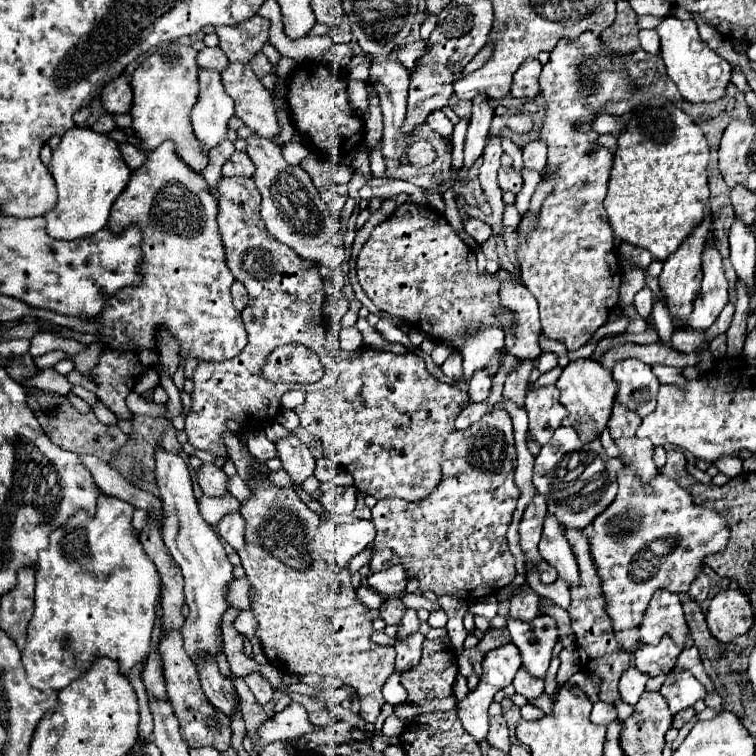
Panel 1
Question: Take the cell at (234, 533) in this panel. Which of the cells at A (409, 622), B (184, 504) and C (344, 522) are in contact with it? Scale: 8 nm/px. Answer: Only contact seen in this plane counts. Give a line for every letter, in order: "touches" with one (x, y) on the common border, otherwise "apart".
A: apart
B: touches (219, 536)
C: apart

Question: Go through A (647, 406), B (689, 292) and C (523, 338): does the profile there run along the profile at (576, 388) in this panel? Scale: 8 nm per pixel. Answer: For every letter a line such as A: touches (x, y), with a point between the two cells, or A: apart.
A: touches (615, 384)
B: apart
C: apart

